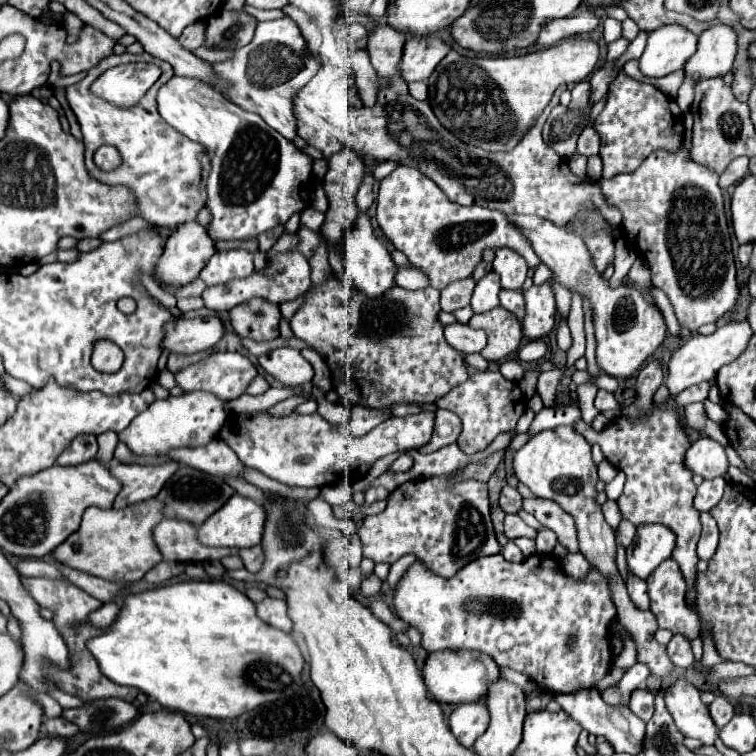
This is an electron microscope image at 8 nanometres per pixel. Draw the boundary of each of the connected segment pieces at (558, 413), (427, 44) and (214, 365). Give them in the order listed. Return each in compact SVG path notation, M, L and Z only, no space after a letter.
M557 406L557 408L543 408L535 420L531 422L531 428L529 428L529 436L535 436L539 434L541 430L547 430L547 428L557 428L561 424L571 424L575 422L577 418L581 418L581 410L577 406Z
M409 36L401 58L401 78L405 82L427 80L449 52L451 46L437 36Z
M211 352L211 356L207 356L205 360L191 364L183 370L179 370L175 374L177 386L185 392L193 392L193 390L207 390L217 394L223 400L233 400L239 398L247 384L257 376L257 368L251 364L251 360L239 352Z

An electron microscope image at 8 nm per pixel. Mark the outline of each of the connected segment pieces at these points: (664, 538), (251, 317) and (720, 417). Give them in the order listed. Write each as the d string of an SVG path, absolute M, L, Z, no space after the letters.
M639 524L631 548L627 548L627 566L633 576L647 580L649 574L671 556L675 534L661 524Z
M261 298L249 300L247 304L239 304L229 312L233 330L241 338L249 338L255 342L273 340L279 336L279 306L265 302Z
M705 398L705 400L703 400L703 406L705 406L705 412L707 412L707 416L709 416L711 420L715 420L717 424L723 424L723 422L727 420L727 414L725 414L725 410L723 410L721 406L713 404L709 398Z

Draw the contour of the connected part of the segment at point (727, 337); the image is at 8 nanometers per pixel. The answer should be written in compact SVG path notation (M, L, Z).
M745 320L741 322L729 322L721 328L717 328L713 334L703 336L703 334L693 334L689 336L689 340L685 340L685 344L681 344L681 348L677 348L667 364L667 376L663 380L663 384L667 386L671 396L677 396L679 392L683 392L685 388L711 380L715 378L717 370L725 364L729 364L731 360L735 360L747 346L749 338L753 336L753 330L749 328L749 324Z

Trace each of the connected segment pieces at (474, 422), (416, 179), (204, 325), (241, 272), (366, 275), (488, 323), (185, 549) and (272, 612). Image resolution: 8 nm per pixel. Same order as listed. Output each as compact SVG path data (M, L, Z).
M483 370L471 374L465 384L451 388L445 396L441 396L441 400L435 402L435 406L451 410L461 418L463 430L457 438L457 446L465 454L475 454L485 450L499 434L515 428L517 420L527 410L527 400L517 382L507 380L499 370Z
M399 166L381 180L377 194L377 222L393 246L401 250L415 268L429 274L431 286L437 290L447 288L451 282L471 278L487 248L511 248L521 254L531 268L541 262L529 240L517 232L517 224L509 224L509 218L503 212L479 208L477 204L453 204L433 180L413 166Z
M175 318L165 326L163 348L179 354L195 354L211 350L225 334L221 318Z
M227 250L215 252L215 256L201 270L199 278L207 286L227 284L229 280L247 278L253 274L253 254L247 250Z
M359 212L359 218L353 226L353 230L347 234L347 242L345 242L345 270L353 276L355 286L365 292L365 296L369 298L377 298L383 296L389 288L395 286L395 274L397 274L397 266L393 262L393 258L389 256L387 248L373 236L373 228L369 222L369 216Z
M497 306L485 314L473 314L469 320L471 328L481 328L487 332L487 346L481 350L481 356L489 362L497 362L519 350L523 332L521 322L511 316L505 308Z
M165 518L153 530L153 538L161 548L163 560L177 560L177 562L207 562L207 560L221 560L225 556L233 556L237 548L211 548L197 540L197 526L183 520Z
M265 598L263 602L257 604L257 616L273 626L273 628L279 628L287 634L293 632L293 620L289 618L287 614L287 604L283 600L275 600L275 598Z

